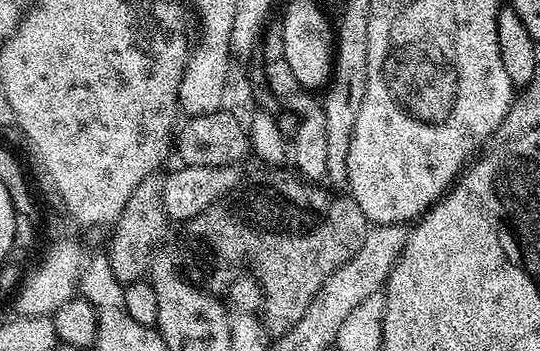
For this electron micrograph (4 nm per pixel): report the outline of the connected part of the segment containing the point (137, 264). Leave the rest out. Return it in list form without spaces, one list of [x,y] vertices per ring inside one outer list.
[[[156,174],[147,176],[133,194],[129,194],[129,202],[125,202],[125,210],[115,219],[111,232],[111,245],[105,249],[109,266],[113,270],[113,278],[121,285],[128,285],[134,280],[144,279],[148,275],[153,259],[151,247],[163,236],[163,227],[169,219],[163,210],[162,184],[164,177]]]

